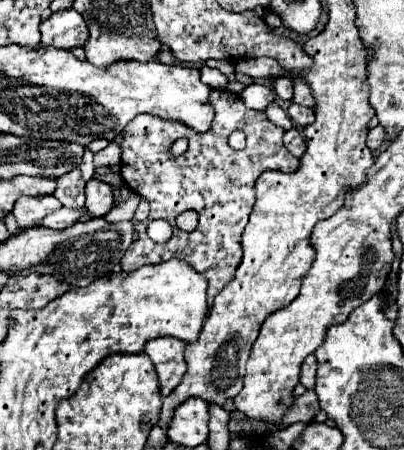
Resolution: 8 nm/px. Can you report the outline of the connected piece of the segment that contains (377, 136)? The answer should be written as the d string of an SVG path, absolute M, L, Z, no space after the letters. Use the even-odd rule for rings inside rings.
M377 124L375 128L371 128L371 130L369 130L367 146L369 146L371 150L377 150L377 148L383 144L383 140L385 140L385 130L383 130L383 126L381 126L381 124Z

